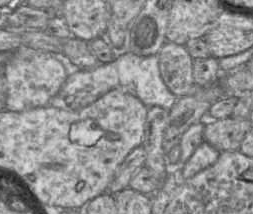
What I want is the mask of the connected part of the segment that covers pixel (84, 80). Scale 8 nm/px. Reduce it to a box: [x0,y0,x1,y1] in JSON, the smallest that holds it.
[57,49,179,111]

